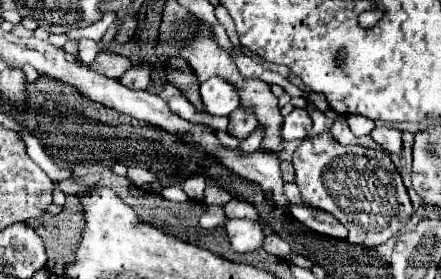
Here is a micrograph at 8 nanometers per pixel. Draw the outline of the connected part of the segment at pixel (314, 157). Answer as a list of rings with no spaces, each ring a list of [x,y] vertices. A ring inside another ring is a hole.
[[[327,132],[303,140],[293,152],[295,184],[305,202],[331,214],[349,230],[351,246],[375,248],[397,236],[413,214],[409,194],[389,154],[365,146],[341,146]]]

